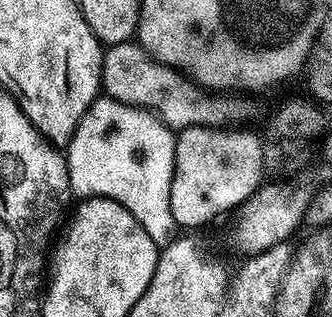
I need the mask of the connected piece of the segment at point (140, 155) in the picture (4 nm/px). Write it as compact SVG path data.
M109 98L94 100L84 118L78 123L78 129L74 131L64 152L66 169L70 172L71 193L78 198L103 196L120 202L120 206L124 206L124 210L128 210L132 218L136 218L136 222L140 222L140 226L148 230L148 238L152 238L159 246L165 245L176 232L170 209L175 139L172 129L153 112L121 104L119 100Z

